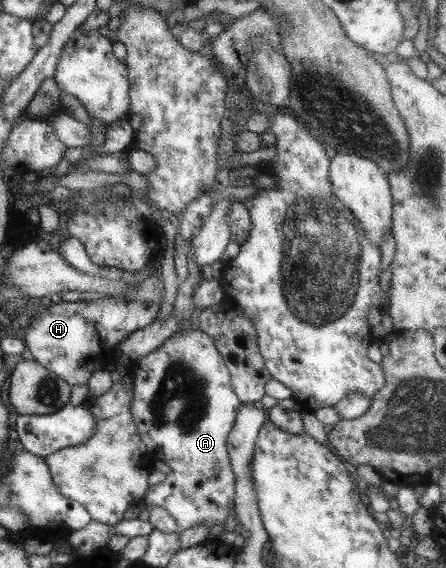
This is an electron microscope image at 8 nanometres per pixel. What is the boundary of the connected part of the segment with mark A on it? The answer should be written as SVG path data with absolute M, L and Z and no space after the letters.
M199 330L190 331L187 334L171 335L167 338L161 346L158 346L155 350L149 352L136 359L133 367L134 377L132 378L134 387L132 388L132 399L130 402L130 414L132 422L137 430L139 439L142 444L147 448L147 453L153 462L159 461L171 468L171 474L166 474L165 480L159 482L154 486L148 486L147 493L143 496L141 506L158 506L167 511L167 514L176 522L179 531L186 528L205 523L208 527L214 524L223 523L229 514L229 509L233 510L233 500L235 500L235 477L231 472L231 466L229 465L229 455L227 455L226 440L228 438L231 428L235 423L235 417L237 412L243 403L235 396L233 389L230 387L230 374L225 366L222 356L217 352L217 349L213 346L213 341L203 332Z

